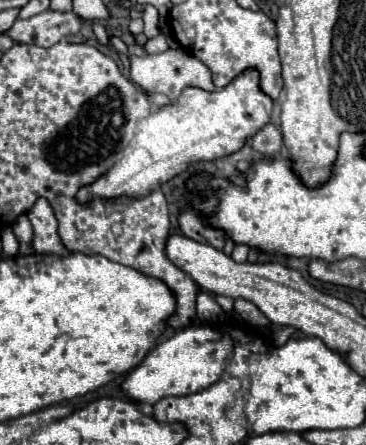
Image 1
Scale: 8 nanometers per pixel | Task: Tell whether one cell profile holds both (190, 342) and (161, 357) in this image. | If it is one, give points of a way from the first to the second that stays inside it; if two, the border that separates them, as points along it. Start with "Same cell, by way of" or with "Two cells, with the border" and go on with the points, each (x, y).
Same cell, by way of (163, 353)

